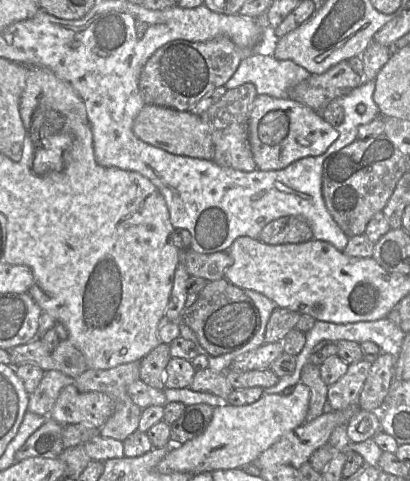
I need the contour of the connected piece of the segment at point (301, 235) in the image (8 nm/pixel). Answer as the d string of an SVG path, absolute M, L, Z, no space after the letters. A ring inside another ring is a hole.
M283 216L269 222L258 240L267 245L298 244L313 239L308 221L302 216Z

